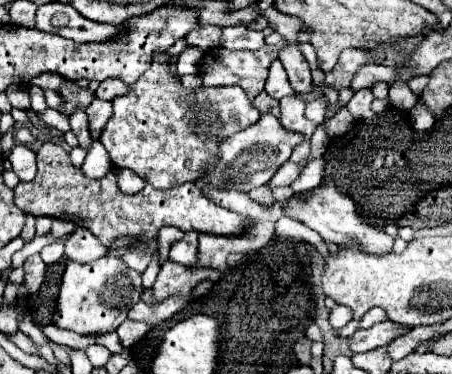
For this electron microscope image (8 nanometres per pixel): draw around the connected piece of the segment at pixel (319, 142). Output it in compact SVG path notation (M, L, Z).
M325 116L325 120L317 126L317 130L313 132L311 136L311 158L317 158L317 156L323 156L323 152L327 150L327 144L329 144L329 136L327 136L327 130L325 130L325 122L329 122L331 118Z

